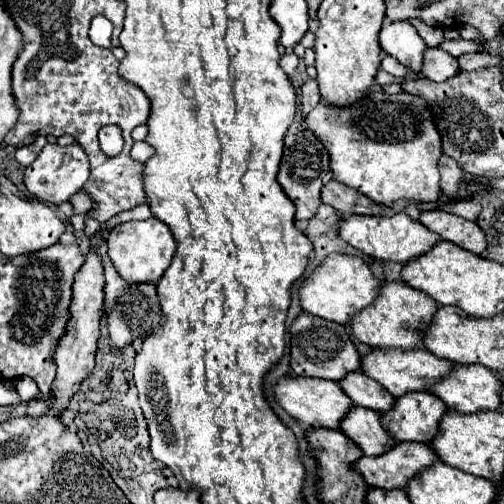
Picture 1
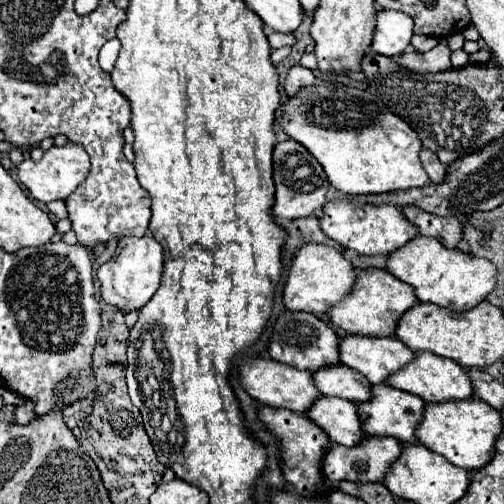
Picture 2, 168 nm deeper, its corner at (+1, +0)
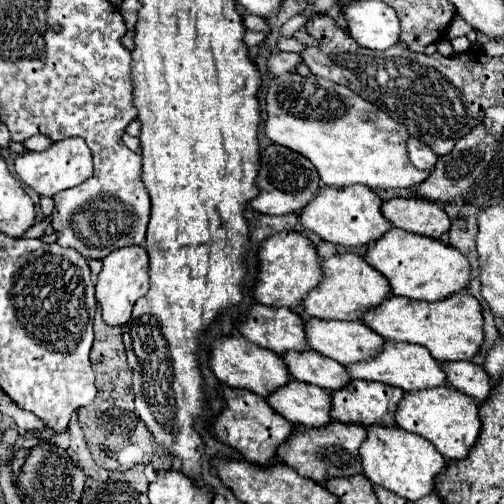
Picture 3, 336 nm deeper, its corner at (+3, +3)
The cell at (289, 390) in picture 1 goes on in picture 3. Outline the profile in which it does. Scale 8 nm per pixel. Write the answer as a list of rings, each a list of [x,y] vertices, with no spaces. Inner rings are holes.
[[[234,336],[216,340],[212,344],[210,368],[222,384],[228,384],[230,388],[244,388],[260,396],[270,396],[272,392],[276,392],[278,388],[286,386],[292,380],[284,360],[278,354],[270,354],[268,350],[248,342],[246,338],[234,338]]]

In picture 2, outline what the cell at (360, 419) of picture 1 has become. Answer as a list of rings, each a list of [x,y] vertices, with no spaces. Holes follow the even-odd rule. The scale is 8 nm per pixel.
[[[318,397],[304,413],[310,421],[318,423],[326,431],[328,439],[346,447],[354,447],[362,441],[364,431],[360,427],[358,411],[352,401],[340,397]]]

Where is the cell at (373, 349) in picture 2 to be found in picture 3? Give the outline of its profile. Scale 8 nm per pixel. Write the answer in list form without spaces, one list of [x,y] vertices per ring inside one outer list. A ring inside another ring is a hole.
[[[312,318],[306,322],[306,336],[312,350],[344,366],[374,358],[376,352],[380,352],[380,348],[384,348],[384,342],[386,342],[374,330],[370,330],[364,322],[338,322],[338,320],[318,320],[318,318]]]

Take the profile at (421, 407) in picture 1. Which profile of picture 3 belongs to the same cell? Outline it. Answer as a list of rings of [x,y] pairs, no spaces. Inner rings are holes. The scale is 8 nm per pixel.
[[[352,380],[350,386],[332,392],[332,416],[336,422],[342,424],[360,424],[360,426],[396,426],[394,414],[404,398],[404,392],[400,388],[380,384],[380,382],[362,382],[362,380]]]

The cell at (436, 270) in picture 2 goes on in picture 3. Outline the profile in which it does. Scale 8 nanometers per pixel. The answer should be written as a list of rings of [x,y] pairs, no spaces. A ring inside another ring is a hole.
[[[390,228],[380,240],[368,246],[366,262],[388,278],[396,296],[412,300],[444,300],[446,296],[466,290],[470,282],[470,262],[460,250],[434,238],[402,232],[398,228]]]

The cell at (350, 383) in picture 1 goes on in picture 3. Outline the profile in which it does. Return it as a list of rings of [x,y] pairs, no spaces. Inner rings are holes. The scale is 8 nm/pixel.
[[[316,350],[288,352],[282,358],[294,380],[314,384],[314,386],[320,386],[330,392],[342,390],[344,386],[348,386],[352,382],[350,374],[346,372],[346,368],[342,364],[318,354]]]

